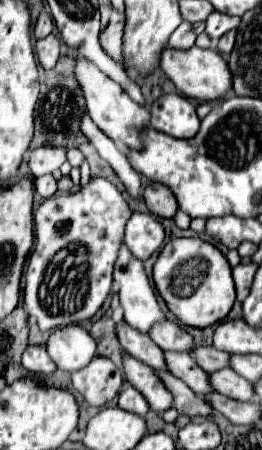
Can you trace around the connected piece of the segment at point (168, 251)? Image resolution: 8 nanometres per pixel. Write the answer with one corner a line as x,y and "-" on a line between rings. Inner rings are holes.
172,239
166,243
154,263
154,285
166,307
188,327
208,327
222,321
236,301
228,259
220,249
202,239

